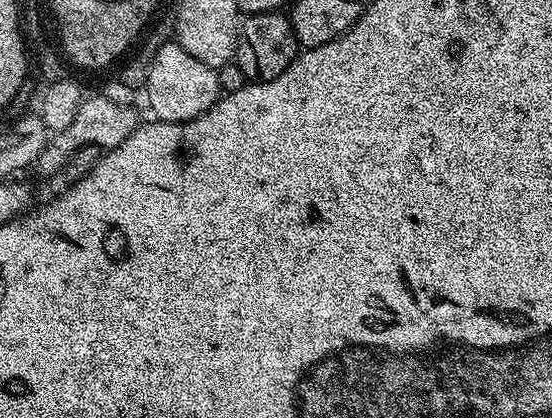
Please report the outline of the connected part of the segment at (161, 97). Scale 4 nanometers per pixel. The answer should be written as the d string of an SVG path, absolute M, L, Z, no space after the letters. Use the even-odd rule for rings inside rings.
M170 41L162 45L148 60L143 93L149 98L152 118L163 123L186 123L211 109L223 92L220 87L218 68L203 65L199 57L191 57L180 43Z

